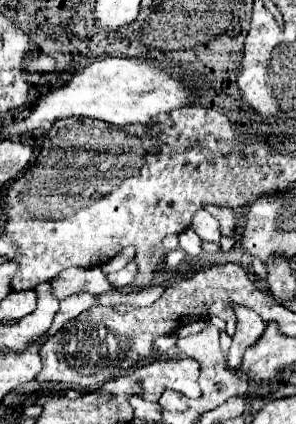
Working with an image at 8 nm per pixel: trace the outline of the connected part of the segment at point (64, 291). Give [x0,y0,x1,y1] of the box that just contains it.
[51,266,114,300]

